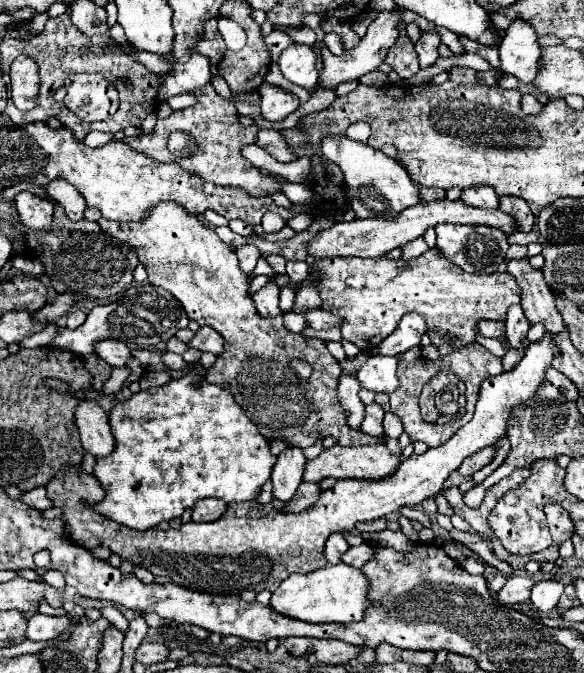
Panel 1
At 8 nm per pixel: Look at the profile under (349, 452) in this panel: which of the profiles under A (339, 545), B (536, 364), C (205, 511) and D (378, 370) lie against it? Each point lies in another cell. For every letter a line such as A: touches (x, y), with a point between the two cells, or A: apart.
A: apart
B: touches (371, 478)
C: apart
D: apart

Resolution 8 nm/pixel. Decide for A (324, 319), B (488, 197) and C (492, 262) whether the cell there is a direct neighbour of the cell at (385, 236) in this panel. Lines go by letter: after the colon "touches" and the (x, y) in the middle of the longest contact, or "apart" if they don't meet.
A: apart
B: touches (477, 206)
C: touches (474, 225)

